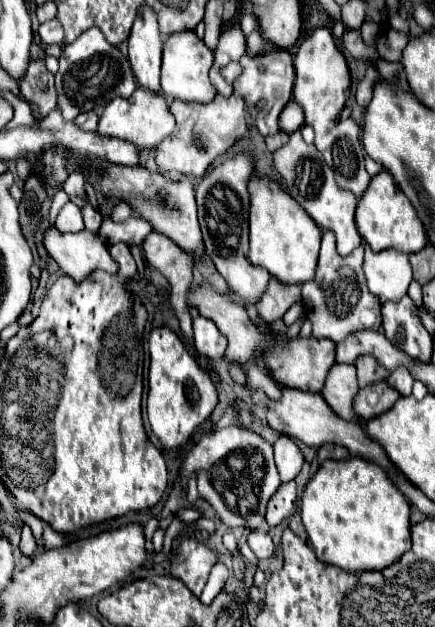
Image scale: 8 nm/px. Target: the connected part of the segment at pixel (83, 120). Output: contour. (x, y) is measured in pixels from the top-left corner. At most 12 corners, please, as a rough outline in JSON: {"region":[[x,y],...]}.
{"region":[[82,112],[76,122],[82,130],[94,132],[96,112]]}

